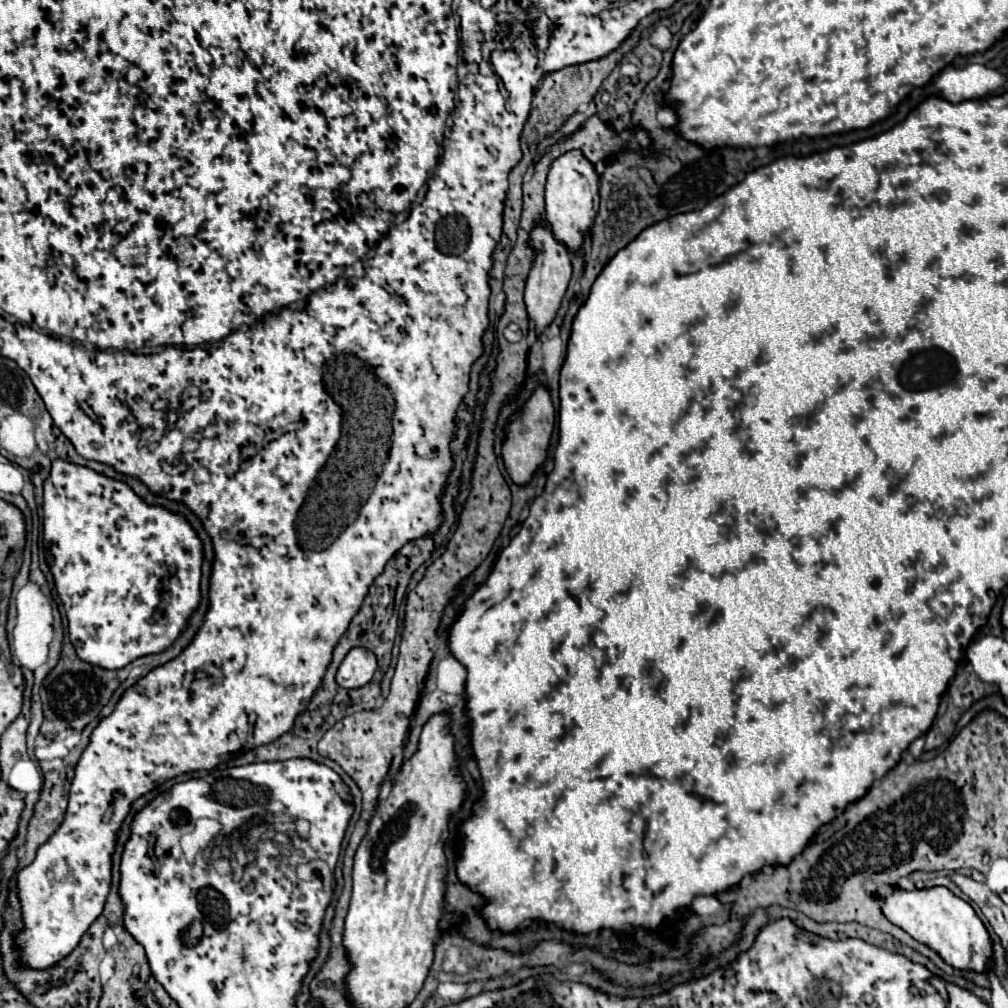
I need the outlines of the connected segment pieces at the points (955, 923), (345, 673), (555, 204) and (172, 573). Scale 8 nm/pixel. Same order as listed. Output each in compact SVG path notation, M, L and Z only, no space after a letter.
M931 888L931 890L895 890L881 902L881 910L889 922L903 928L911 934L917 942L935 950L945 964L959 968L959 970L975 970L987 972L993 966L993 942L991 936L975 914L969 902L963 902L947 888Z
M351 648L343 658L335 680L341 688L347 688L347 690L361 688L371 680L375 670L377 670L377 658L373 652L365 648Z
M569 150L555 158L549 166L547 184L545 184L545 216L559 242L565 242L569 250L577 250L583 244L583 238L589 234L593 220L597 216L599 176L595 166L583 156L581 150Z
M53 462L51 474L43 486L43 536L51 544L51 548L49 548L51 566L49 568L51 568L51 574L55 578L57 596L61 598L65 614L67 614L69 640L71 640L77 656L87 664L93 664L93 666L99 666L105 670L119 670L119 668L127 666L129 662L133 662L135 658L163 652L165 648L169 648L175 642L179 632L185 628L189 614L199 606L199 600L201 600L199 580L201 580L203 546L201 546L201 540L197 538L195 530L191 528L191 524L183 516L171 514L159 506L147 506L127 484L123 484L119 480L97 474L85 466L73 466L69 462Z

